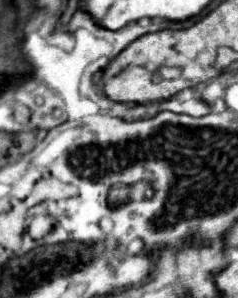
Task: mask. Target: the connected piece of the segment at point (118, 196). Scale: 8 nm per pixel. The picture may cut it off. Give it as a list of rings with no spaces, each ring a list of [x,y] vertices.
[[[117,186],[117,188],[113,188],[113,190],[109,192],[109,204],[115,206],[115,204],[119,204],[119,202],[125,202],[129,196],[131,196],[131,188],[127,188],[127,186]]]

